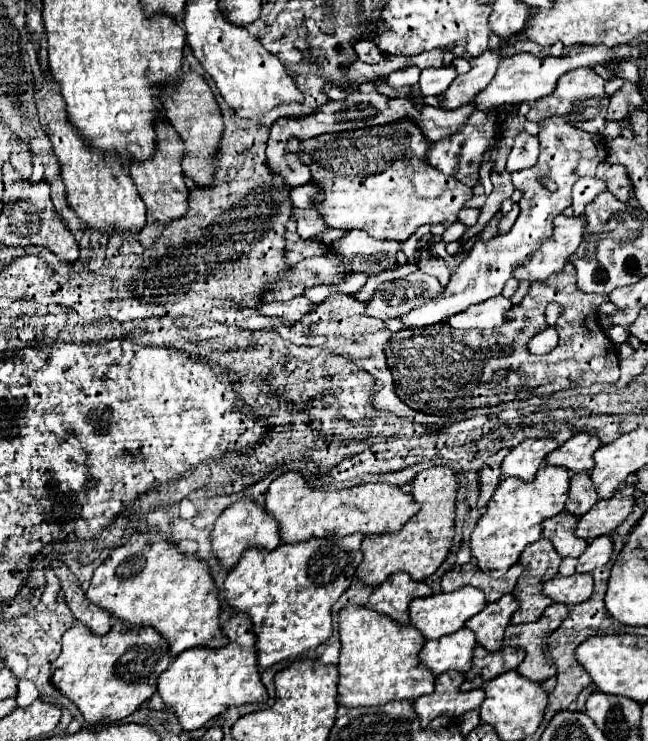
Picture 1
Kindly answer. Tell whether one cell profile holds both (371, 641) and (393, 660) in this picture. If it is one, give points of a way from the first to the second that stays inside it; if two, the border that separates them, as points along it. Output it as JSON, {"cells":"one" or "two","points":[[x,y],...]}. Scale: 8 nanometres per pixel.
{"cells":"one","points":[[384,651]]}

